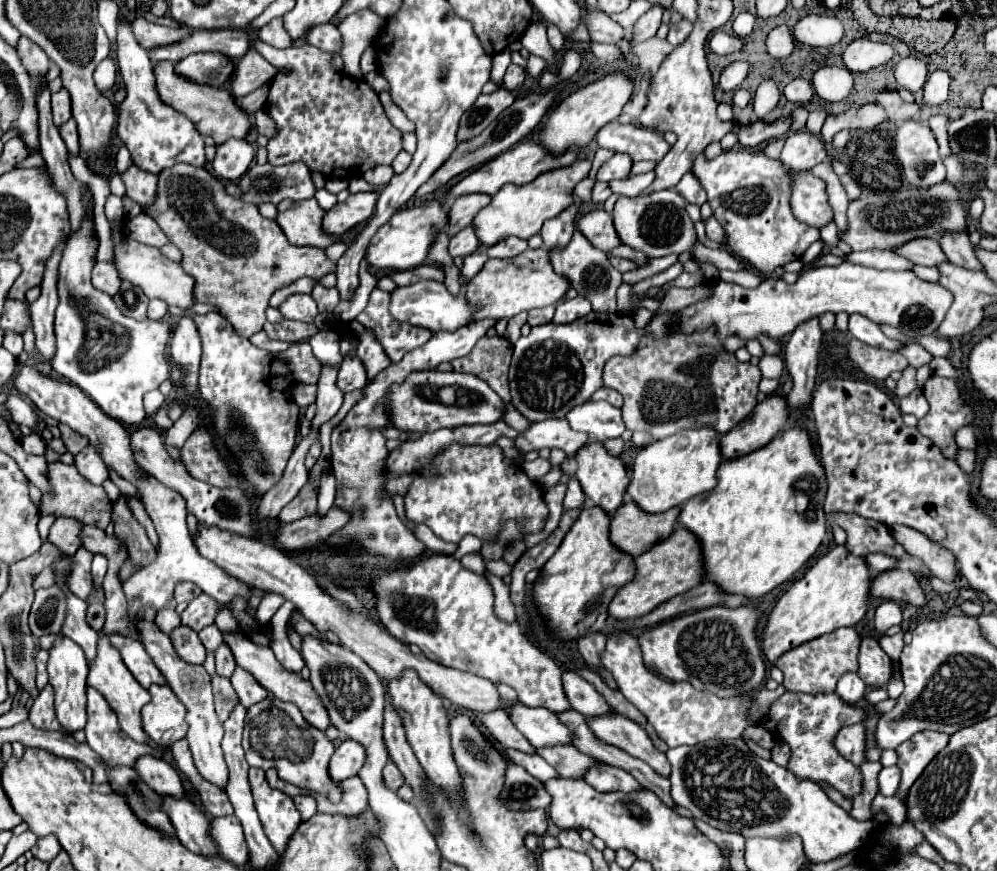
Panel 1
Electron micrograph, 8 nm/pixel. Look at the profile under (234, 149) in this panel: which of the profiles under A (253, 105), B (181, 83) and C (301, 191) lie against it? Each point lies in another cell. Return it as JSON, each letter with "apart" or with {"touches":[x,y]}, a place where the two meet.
{"A":"apart","B":{"touches":[230,137]},"C":{"touches":[245,172]}}

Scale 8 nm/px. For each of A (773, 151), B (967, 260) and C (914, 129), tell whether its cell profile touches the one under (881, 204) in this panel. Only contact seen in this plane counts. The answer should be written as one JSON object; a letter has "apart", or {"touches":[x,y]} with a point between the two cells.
{"A":"apart","B":{"touches":[951,231]},"C":{"touches":[926,187]}}

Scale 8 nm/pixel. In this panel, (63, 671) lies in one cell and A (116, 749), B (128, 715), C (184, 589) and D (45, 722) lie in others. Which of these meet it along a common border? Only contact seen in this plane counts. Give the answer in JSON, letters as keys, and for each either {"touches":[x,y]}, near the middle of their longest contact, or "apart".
{"A":{"touches":[86,707]},"B":{"touches":[87,674]},"C":"apart","D":{"touches":[54,707]}}

